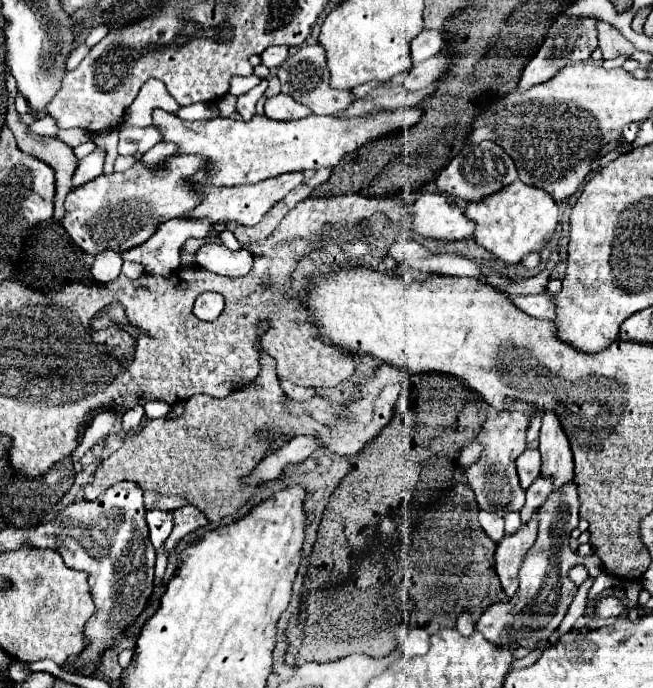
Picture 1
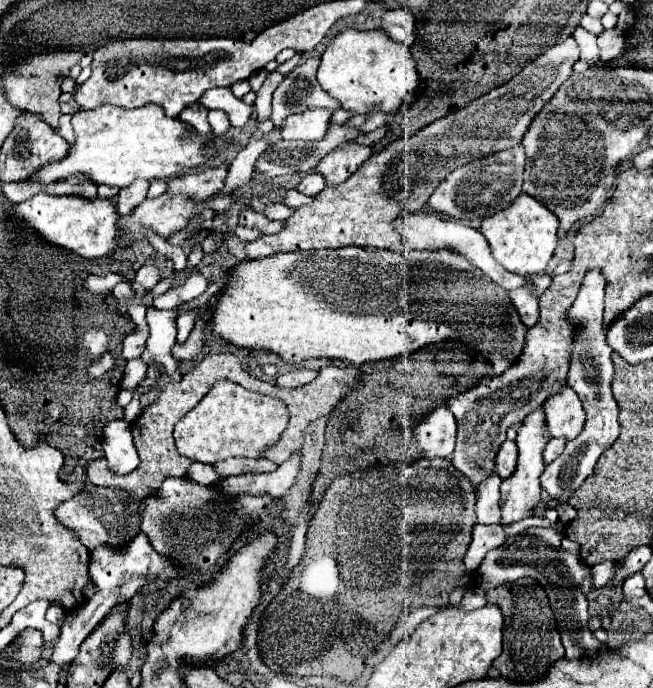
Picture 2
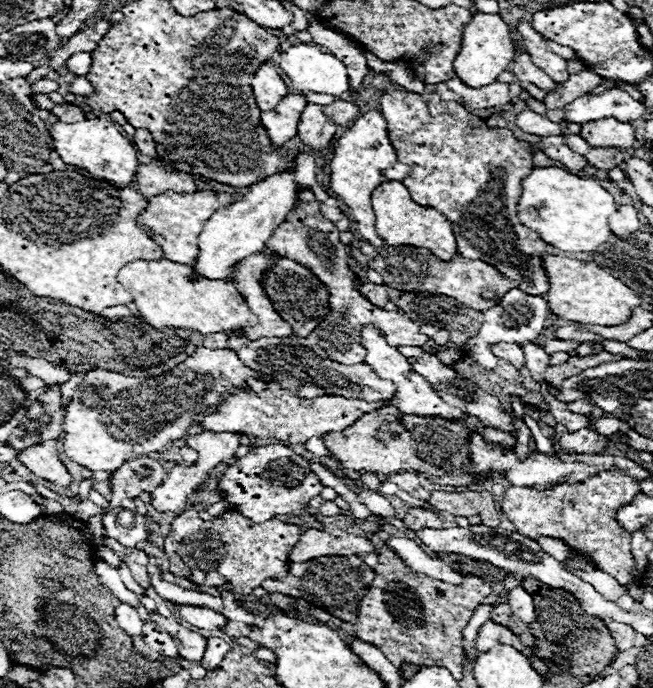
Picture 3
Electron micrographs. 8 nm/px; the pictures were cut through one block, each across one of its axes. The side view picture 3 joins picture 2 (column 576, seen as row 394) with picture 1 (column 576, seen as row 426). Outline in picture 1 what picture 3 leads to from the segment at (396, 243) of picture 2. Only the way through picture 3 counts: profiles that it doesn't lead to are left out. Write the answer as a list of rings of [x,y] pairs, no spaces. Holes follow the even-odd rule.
[[[560,14],[548,28],[548,34],[538,48],[536,56],[528,62],[524,68],[524,74],[520,78],[518,88],[530,88],[534,84],[542,84],[550,80],[560,68],[572,62],[582,62],[588,60],[590,54],[598,48],[598,30],[596,30],[596,18],[572,18],[566,14]]]

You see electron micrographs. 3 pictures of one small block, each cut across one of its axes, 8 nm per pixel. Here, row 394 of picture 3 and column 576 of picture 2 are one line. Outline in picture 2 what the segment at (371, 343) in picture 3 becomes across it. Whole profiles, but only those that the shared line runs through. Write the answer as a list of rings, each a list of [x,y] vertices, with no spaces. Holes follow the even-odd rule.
[[[564,388],[564,392],[548,398],[544,404],[544,412],[544,422],[550,438],[574,440],[582,432],[582,426],[586,422],[582,402],[570,388]]]

